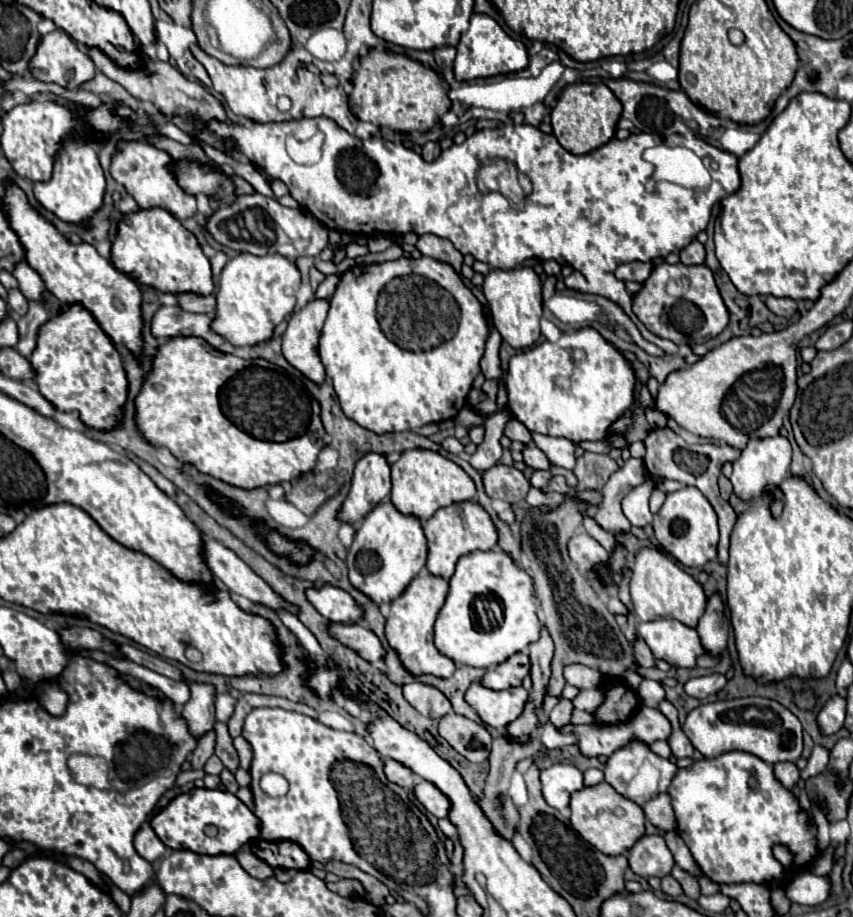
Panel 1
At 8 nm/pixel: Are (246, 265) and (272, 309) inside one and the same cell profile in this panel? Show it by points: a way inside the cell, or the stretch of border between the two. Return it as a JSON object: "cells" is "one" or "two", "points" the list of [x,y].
{"cells":"one","points":[[252,280],[256,297]]}

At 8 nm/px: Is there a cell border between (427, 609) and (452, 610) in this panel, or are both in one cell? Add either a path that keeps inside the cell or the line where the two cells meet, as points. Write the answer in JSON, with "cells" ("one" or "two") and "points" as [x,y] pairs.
{"cells":"two","points":[[448,581],[448,595],[434,624],[434,644],[440,654],[447,656],[457,665]]}

